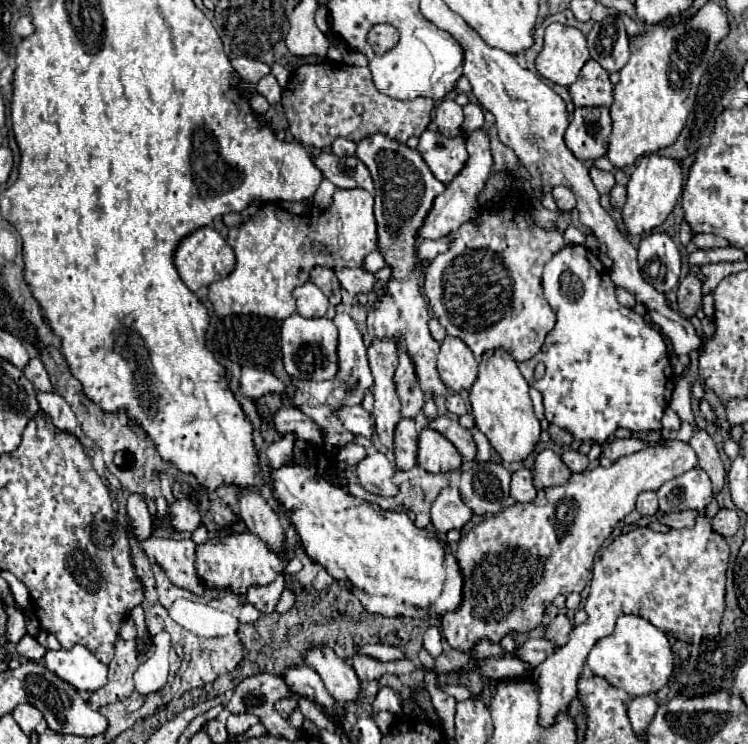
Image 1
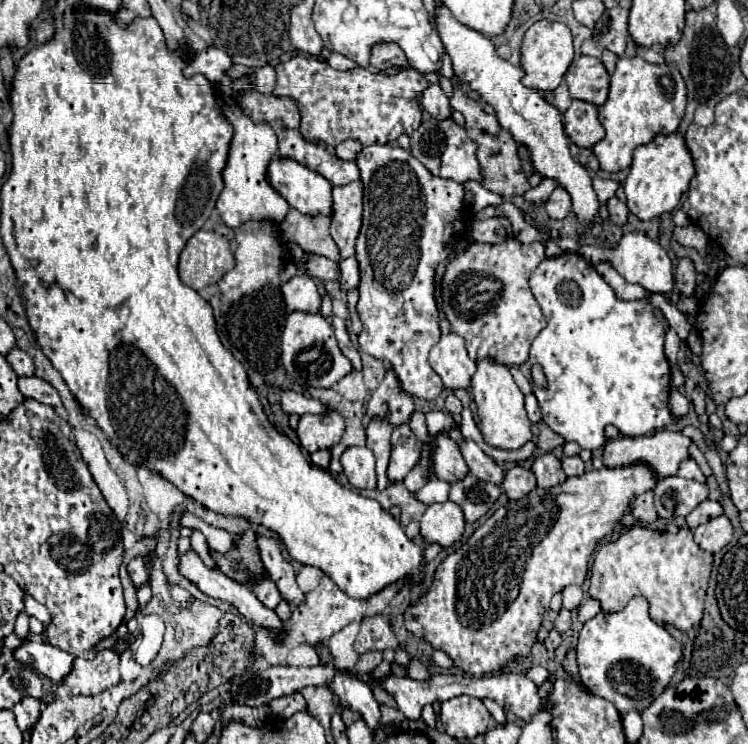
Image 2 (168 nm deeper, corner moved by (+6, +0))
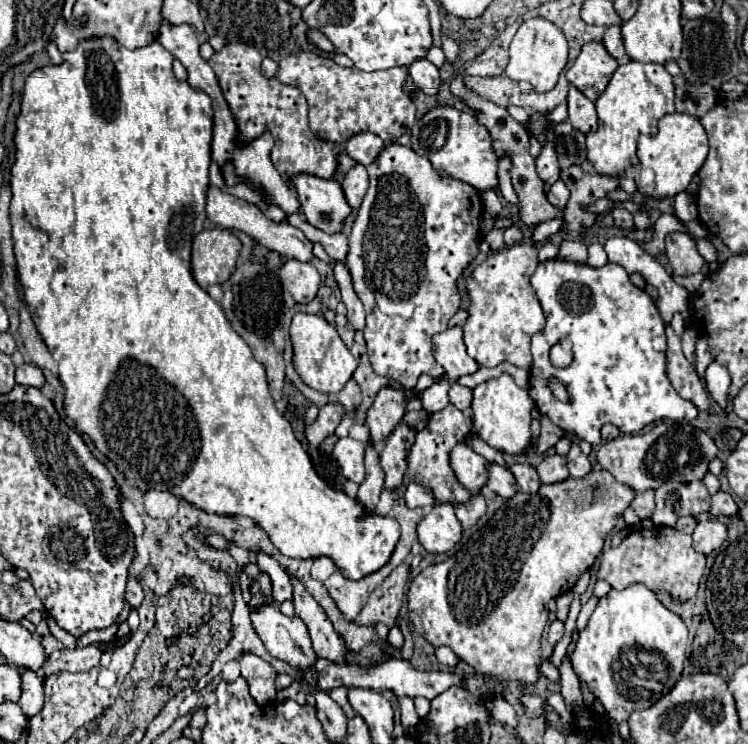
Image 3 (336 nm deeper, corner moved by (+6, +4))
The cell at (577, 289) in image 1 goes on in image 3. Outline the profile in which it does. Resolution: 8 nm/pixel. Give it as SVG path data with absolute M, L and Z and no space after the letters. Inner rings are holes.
M551 259L537 265L531 285L539 297L547 323L543 331L533 335L531 339L531 379L529 379L529 395L535 401L541 415L547 415L557 427L565 433L573 433L579 439L585 439L591 445L601 443L601 427L605 423L613 423L619 427L621 433L637 433L645 425L657 419L673 419L673 421L693 421L697 417L697 407L679 397L673 389L671 381L667 379L667 365L665 365L665 323L653 303L653 299L639 287L629 281L629 275L623 267L615 263L607 263L605 267L589 267L585 263L573 263L565 259ZM571 341L573 343L573 361L569 367L555 367L549 359L549 351L553 345ZM549 377L557 377L567 393L569 401L561 403L555 399L551 389L547 387Z

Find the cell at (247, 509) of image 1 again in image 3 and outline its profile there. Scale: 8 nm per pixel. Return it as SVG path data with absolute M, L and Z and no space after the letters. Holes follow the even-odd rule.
M291 577L291 585L293 585L295 615L307 625L317 657L341 663L347 653L343 639L335 633L321 605L317 601L311 601L311 595L307 593L307 589L303 589L303 583L297 577Z

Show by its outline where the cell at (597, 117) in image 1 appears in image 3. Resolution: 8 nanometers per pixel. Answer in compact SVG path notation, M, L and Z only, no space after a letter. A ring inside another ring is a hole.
M573 85L569 87L569 97L567 97L567 105L569 105L569 123L579 129L581 133L593 133L597 129L597 113L595 113L595 103L589 101L579 89L575 89Z

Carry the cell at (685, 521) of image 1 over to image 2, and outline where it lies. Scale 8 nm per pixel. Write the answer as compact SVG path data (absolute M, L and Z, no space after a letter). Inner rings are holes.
M707 499L707 501L703 501L697 509L693 509L693 511L687 515L687 523L689 523L691 529L695 529L695 525L707 523L709 519L719 517L719 515L723 515L723 507L721 507L721 503L719 503L719 501L711 501L711 499Z

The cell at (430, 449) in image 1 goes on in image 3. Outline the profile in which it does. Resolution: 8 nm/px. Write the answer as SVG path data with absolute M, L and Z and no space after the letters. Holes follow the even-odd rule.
M465 443L455 445L455 449L451 451L451 469L457 481L471 493L479 491L485 485L487 481L485 467L487 461L481 455L477 455L473 449L469 449Z

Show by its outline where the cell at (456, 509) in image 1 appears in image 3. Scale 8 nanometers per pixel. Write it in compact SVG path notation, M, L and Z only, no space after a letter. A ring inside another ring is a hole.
M435 503L417 525L421 545L429 553L445 553L461 539L463 527L453 513L451 503Z

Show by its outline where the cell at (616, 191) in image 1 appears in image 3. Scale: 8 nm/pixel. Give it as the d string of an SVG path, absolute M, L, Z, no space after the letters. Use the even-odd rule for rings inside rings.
M615 207L615 209L611 209L611 215L613 215L615 225L617 225L619 229L633 229L633 215L631 215L627 209Z

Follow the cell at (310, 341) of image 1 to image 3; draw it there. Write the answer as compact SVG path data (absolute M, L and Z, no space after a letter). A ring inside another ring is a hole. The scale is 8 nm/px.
M295 313L289 333L291 333L291 343L293 343L293 365L299 377L315 391L323 391L323 393L341 391L355 371L357 359L345 347L335 327L329 325L323 315Z

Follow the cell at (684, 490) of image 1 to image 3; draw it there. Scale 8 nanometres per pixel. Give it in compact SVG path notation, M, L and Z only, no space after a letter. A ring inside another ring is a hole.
M667 481L655 491L655 503L657 509L651 517L653 523L675 527L675 521L681 515L695 515L709 511L711 497L701 481L691 481L691 483Z

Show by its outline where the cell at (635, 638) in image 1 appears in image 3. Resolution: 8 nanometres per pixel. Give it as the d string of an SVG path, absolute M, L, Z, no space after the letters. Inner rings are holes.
M637 583L601 597L587 627L579 633L571 663L591 687L607 715L621 723L637 709L647 709L665 697L681 677L687 649L685 623L663 607L657 595Z

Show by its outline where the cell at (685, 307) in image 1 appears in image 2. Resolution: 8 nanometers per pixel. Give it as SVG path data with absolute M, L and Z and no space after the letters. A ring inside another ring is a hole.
M679 259L677 269L675 269L675 287L679 289L681 295L691 297L695 293L695 265L691 259Z

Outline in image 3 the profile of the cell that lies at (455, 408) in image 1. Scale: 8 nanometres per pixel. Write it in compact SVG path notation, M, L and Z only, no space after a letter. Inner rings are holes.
M457 381L451 385L449 389L449 401L459 409L459 411L467 411L471 407L471 389L459 385Z

